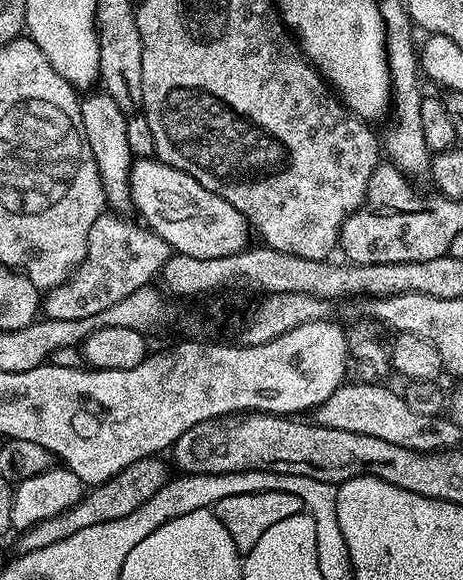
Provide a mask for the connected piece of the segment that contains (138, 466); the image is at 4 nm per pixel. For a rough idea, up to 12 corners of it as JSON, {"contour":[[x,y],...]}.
{"contour":[[154,455],[94,485],[67,511],[20,530],[18,554],[123,519],[170,480]]}

